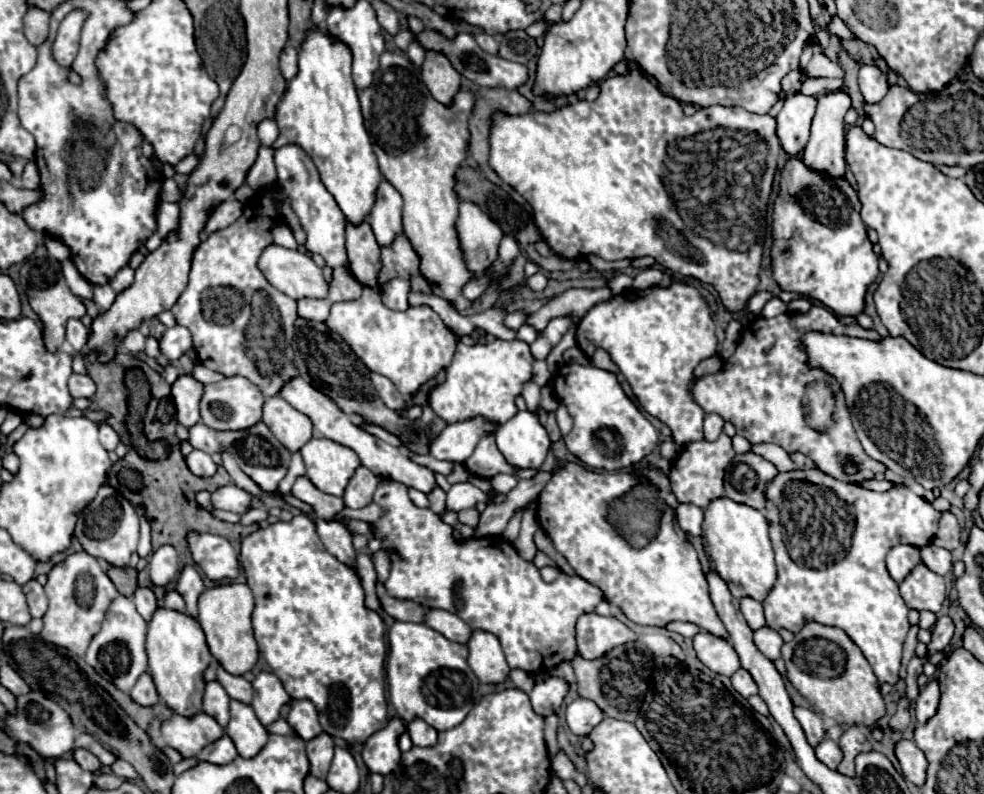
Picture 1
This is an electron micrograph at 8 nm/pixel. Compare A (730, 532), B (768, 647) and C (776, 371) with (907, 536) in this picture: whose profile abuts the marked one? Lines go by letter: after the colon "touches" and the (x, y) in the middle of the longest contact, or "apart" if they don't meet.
A: touches (773, 554)
B: touches (771, 628)
C: touches (832, 476)

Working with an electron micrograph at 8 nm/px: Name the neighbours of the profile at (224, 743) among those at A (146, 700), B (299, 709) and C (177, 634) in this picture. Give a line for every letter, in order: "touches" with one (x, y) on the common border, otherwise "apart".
A: apart
B: apart
C: apart

